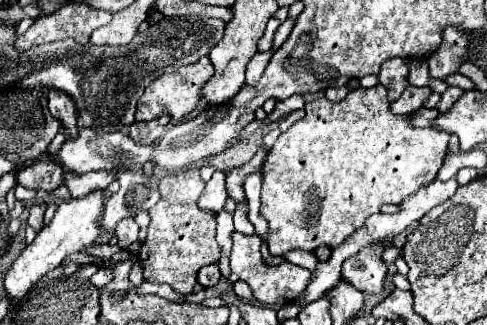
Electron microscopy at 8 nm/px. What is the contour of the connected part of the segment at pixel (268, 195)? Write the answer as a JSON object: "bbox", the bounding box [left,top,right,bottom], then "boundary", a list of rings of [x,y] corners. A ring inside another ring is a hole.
{"bbox":[261,83,449,255],"boundary":[[[379,83],[371,89],[353,89],[345,99],[331,103],[321,97],[305,103],[305,117],[293,123],[269,149],[261,167],[261,217],[269,223],[267,245],[271,255],[285,255],[295,249],[315,251],[319,247],[337,247],[363,227],[367,217],[381,211],[385,203],[401,203],[419,187],[431,183],[443,163],[449,133],[419,129],[411,125],[411,115],[393,115],[387,89]]]}

